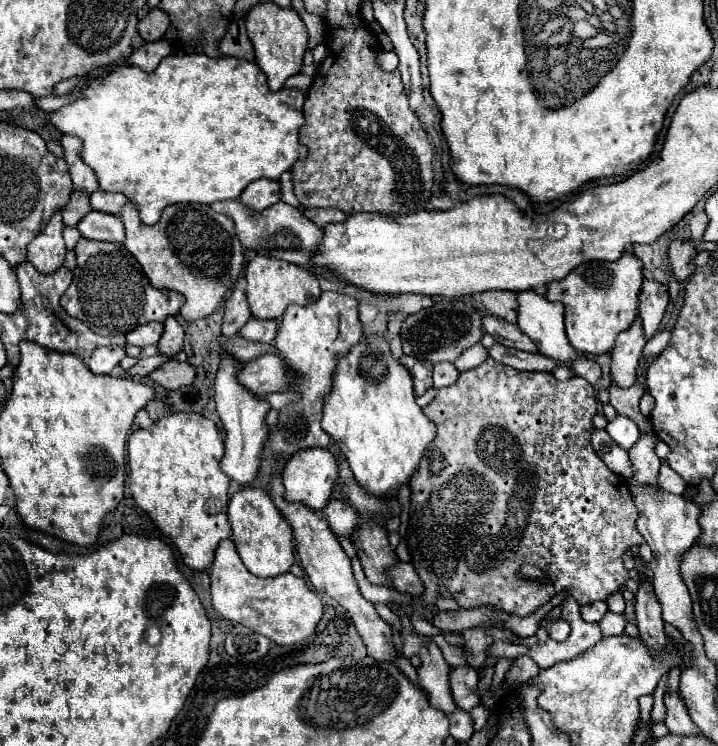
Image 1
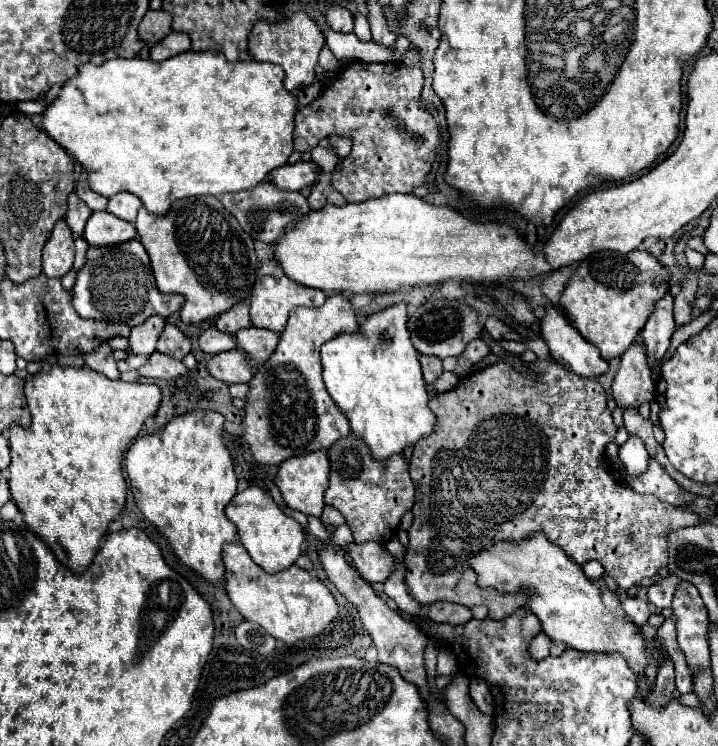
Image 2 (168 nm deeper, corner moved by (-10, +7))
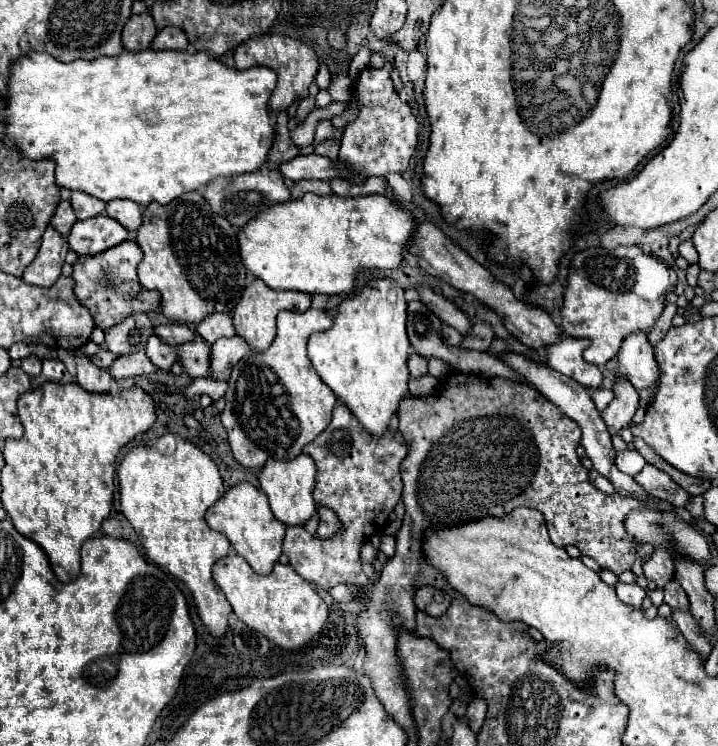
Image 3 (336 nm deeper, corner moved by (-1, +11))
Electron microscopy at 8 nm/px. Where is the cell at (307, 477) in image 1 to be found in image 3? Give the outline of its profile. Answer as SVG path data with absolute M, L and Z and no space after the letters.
M300 454L294 460L288 462L280 462L280 460L268 460L266 466L262 468L260 476L258 476L260 488L264 490L264 494L270 500L270 508L272 514L284 522L286 526L290 524L306 524L314 512L316 512L316 504L312 498L312 488L314 488L314 462L310 460L310 456Z

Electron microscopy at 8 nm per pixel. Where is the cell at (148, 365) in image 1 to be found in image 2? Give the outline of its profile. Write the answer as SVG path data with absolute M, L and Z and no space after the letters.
M129 354L129 358L123 360L123 362L119 362L117 366L119 366L121 372L129 372L129 370L139 370L139 366L143 366L147 360L149 360L149 356L135 356L135 354Z

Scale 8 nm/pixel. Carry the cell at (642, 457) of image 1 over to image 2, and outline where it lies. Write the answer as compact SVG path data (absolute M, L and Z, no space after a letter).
M649 460L649 466L643 474L639 476L627 476L625 478L627 486L631 486L639 494L653 494L663 502L669 502L673 506L685 506L695 500L693 494L683 490L669 474L667 470L655 460Z

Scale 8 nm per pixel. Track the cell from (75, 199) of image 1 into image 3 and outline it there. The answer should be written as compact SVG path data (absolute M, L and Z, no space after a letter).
M60 202L60 204L58 204L58 210L56 210L54 218L52 218L52 226L54 226L62 236L68 236L70 230L72 230L72 226L74 226L74 222L76 222L76 214L74 214L74 210L72 210L72 204L70 204L70 202Z

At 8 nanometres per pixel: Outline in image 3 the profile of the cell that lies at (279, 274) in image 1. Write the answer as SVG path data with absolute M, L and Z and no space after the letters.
M254 280L250 288L242 294L240 302L236 304L236 310L232 312L234 328L240 338L244 338L254 352L264 352L270 348L276 332L276 316L280 310L292 310L292 312L306 312L310 308L310 296L304 292L290 292L290 290L270 290L262 284L262 280Z

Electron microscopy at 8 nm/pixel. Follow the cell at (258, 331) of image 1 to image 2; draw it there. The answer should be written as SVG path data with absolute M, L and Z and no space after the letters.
M257 326L243 328L235 336L239 340L239 348L249 354L249 360L253 366L269 360L269 356L275 352L277 340L279 340L277 332L267 330L267 328L257 328Z

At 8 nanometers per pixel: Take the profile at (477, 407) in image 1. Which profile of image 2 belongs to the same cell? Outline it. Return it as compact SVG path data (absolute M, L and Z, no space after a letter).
M537 360L537 372L533 368L533 364L525 364L525 372L513 368L509 362L501 362L495 366L487 366L479 372L473 372L465 378L461 378L461 382L443 394L437 394L431 398L429 408L435 412L437 416L437 426L435 432L427 438L423 438L419 444L415 444L413 448L413 458L411 458L411 478L417 486L415 492L415 506L413 506L413 514L415 514L415 522L409 528L409 548L405 552L405 582L407 588L411 592L411 596L421 602L421 604L433 604L439 600L447 600L447 602L457 602L463 604L467 608L483 604L489 608L489 618L491 620L503 620L507 616L511 616L513 612L517 612L519 608L525 608L527 602L531 598L531 594L527 594L527 590L515 592L515 594L501 594L495 588L481 588L477 584L477 574L473 572L471 578L471 566L469 566L469 556L483 552L485 548L491 548L497 542L519 542L519 540L527 540L535 530L543 532L547 536L547 540L551 544L557 544L559 548L565 550L565 554L577 562L577 564L585 564L589 560L597 560L601 562L601 566L605 568L605 574L609 574L615 582L619 590L629 590L631 586L635 586L641 578L653 578L655 574L659 574L659 570L663 566L667 566L669 562L669 550L667 550L667 532L691 526L691 524L699 524L699 518L679 506L671 506L667 502L661 502L655 496L647 496L647 494L637 494L633 492L633 488L629 488L627 484L619 484L615 480L615 476L609 472L607 466L607 458L605 458L605 444L611 442L615 438L617 426L613 422L611 410L607 408L607 394L603 390L603 386L595 380L595 378L585 378L585 376L577 376L575 372L569 372L567 368L563 368L557 362L543 362Z

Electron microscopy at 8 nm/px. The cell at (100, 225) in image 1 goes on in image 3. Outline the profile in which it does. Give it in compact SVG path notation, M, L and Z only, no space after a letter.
M96 216L84 222L78 220L68 234L70 248L80 256L96 256L126 240L130 240L130 232L114 224L108 216Z

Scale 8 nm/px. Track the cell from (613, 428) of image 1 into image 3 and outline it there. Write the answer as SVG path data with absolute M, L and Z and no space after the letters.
M624 450L624 452L620 452L620 454L616 454L616 466L618 466L618 470L620 472L624 472L624 474L630 474L630 476L636 476L640 470L642 470L642 466L646 464L646 460L636 452L636 450Z

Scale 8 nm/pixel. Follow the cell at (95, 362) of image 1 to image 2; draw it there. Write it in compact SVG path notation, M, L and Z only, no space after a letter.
M103 342L99 346L99 350L91 352L91 356L85 356L85 366L109 376L109 378L119 378L119 370L117 370L117 362L113 358L113 348Z

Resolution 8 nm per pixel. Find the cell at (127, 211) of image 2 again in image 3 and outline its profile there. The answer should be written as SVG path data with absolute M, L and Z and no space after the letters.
M112 200L106 206L106 214L114 220L118 220L128 232L136 234L136 230L142 226L144 208L140 204L134 204L130 200Z

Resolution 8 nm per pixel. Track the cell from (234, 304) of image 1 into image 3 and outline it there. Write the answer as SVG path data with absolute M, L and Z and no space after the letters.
M214 314L214 316L208 316L206 320L202 320L196 326L196 332L208 344L214 344L214 340L218 340L218 338L230 338L230 336L234 336L232 316L230 314Z

